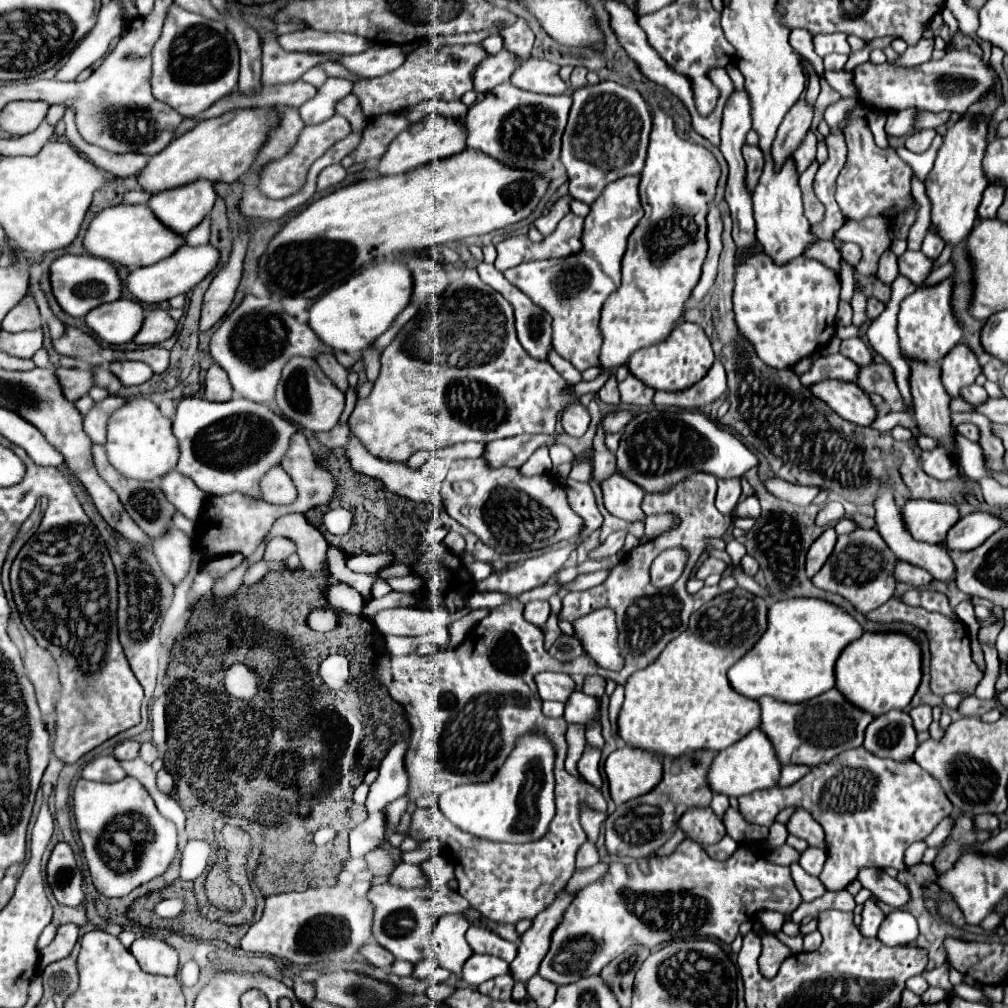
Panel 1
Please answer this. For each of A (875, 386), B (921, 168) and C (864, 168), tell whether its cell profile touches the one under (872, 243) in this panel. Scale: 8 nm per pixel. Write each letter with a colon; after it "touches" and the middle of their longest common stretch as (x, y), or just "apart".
A: apart
B: apart
C: touches (865, 216)

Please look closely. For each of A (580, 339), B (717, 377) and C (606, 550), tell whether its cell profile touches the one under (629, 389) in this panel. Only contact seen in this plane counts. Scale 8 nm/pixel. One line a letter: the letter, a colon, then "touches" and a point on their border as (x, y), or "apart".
A: apart
B: touches (653, 398)
C: apart

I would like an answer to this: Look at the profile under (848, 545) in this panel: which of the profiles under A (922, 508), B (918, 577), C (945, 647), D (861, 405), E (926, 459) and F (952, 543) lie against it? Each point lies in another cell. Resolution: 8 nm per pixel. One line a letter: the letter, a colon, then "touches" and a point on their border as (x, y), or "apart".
A: apart
B: touches (893, 571)
C: touches (879, 606)
D: apart
E: apart
F: apart

